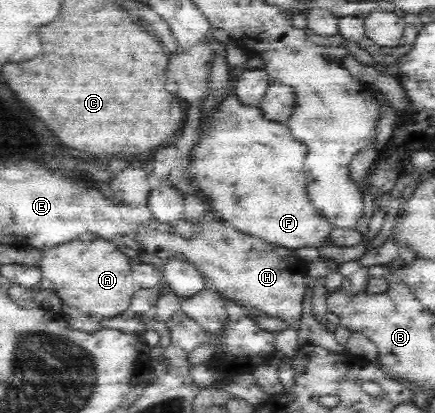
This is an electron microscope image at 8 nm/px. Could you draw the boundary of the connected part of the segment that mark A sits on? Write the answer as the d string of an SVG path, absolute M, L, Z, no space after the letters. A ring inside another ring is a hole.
M90 233L39 252L38 260L44 284L58 292L62 304L101 319L128 310L135 293L134 264L117 243Z

